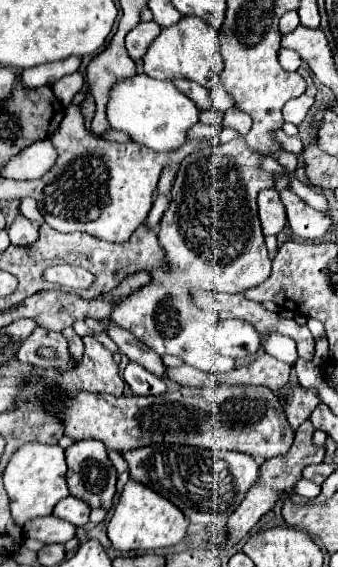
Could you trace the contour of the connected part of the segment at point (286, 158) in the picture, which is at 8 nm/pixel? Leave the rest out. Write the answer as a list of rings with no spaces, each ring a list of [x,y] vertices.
[[[280,151],[280,153],[274,153],[272,157],[276,157],[288,169],[288,173],[294,173],[294,169],[296,169],[296,155],[292,155],[288,151]]]

